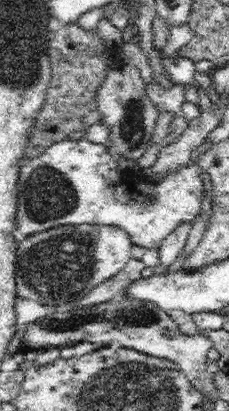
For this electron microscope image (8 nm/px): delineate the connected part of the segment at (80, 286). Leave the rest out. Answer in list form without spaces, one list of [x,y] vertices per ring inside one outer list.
[[[63,226],[30,235],[16,248],[16,294],[47,308],[82,300],[129,262],[132,241],[118,227]]]

